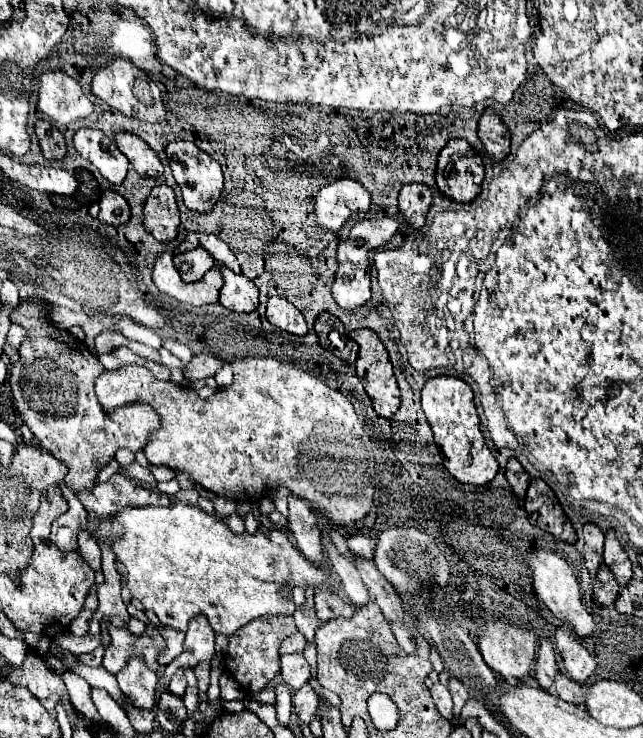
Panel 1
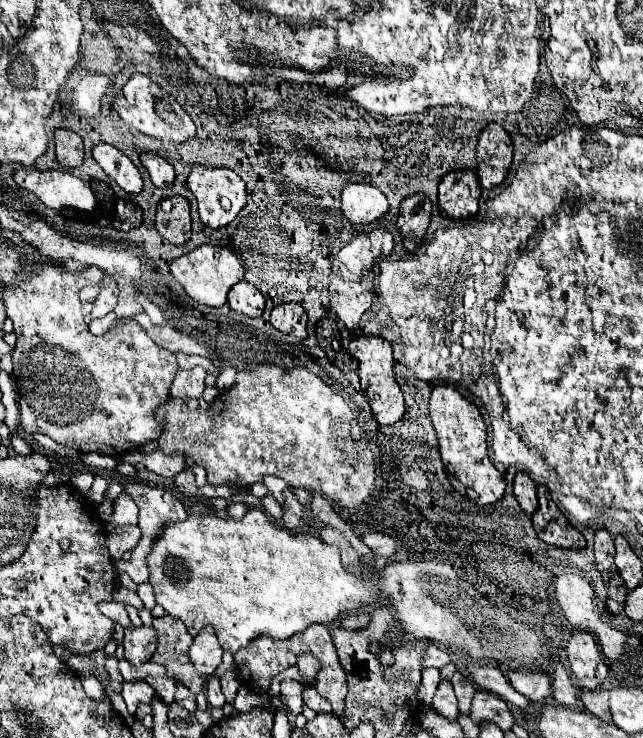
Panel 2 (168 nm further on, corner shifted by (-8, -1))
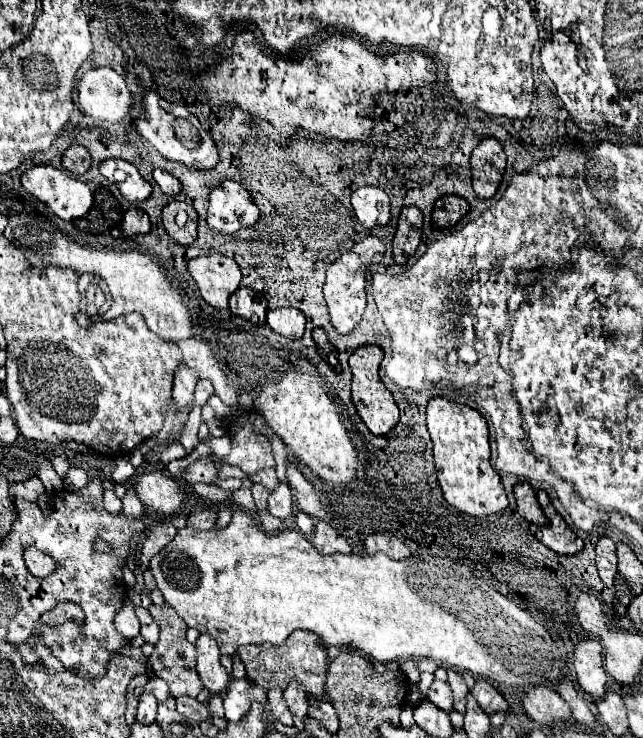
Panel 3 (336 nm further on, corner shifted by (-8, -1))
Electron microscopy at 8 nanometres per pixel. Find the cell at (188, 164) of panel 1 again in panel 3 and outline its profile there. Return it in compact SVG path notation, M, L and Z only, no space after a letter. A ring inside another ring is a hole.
M224 181L210 193L208 225L220 233L236 233L260 221L262 211L250 193L236 181Z

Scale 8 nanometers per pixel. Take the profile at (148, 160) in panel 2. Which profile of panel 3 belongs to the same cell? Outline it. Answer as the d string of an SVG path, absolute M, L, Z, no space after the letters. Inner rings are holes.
M156 169L156 171L154 171L154 181L160 185L160 189L162 189L166 195L178 195L178 193L182 191L180 181L178 181L176 177L172 177L170 173L166 173L166 171Z

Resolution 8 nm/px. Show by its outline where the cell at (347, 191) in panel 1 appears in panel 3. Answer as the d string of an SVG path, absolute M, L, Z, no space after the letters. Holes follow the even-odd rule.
M360 187L352 192L351 204L359 223L366 229L384 227L390 221L388 195L378 187Z

